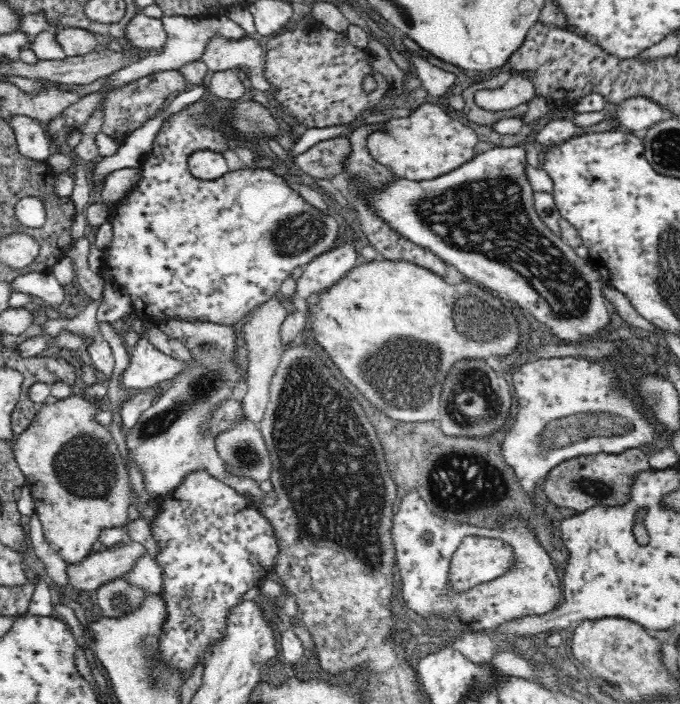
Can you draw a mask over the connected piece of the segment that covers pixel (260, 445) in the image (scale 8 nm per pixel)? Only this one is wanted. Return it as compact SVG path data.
M246 418L232 430L215 439L218 455L226 461L230 473L240 473L258 482L270 479L272 461L259 425Z

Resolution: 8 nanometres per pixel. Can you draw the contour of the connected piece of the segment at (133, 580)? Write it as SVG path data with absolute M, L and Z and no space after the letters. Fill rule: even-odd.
M148 553L141 554L134 564L119 576L119 582L125 588L141 588L143 592L159 594L162 580L162 568L160 568L152 556Z

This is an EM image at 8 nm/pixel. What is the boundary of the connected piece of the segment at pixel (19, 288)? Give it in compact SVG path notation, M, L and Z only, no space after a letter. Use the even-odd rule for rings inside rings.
M50 270L18 275L18 278L14 278L9 284L12 293L23 293L41 298L44 304L51 308L53 316L57 316L55 309L64 304L64 299L68 294L68 288L62 286Z

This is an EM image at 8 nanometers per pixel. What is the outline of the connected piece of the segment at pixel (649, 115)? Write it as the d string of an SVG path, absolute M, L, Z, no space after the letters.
M630 97L616 104L612 116L615 123L635 133L643 133L645 129L662 120L663 108L646 97Z

